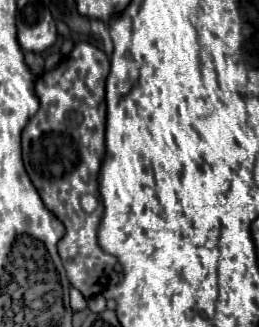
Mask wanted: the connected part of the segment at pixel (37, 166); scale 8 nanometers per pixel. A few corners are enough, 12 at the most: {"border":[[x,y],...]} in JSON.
{"border":[[77,41],[37,77],[23,161],[65,225],[85,299],[117,259],[97,243],[109,57]]}

